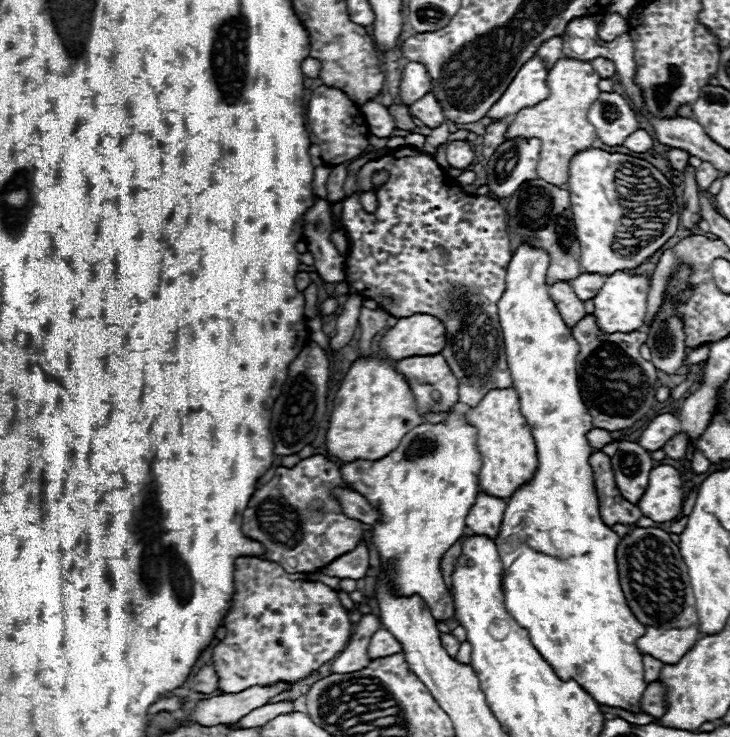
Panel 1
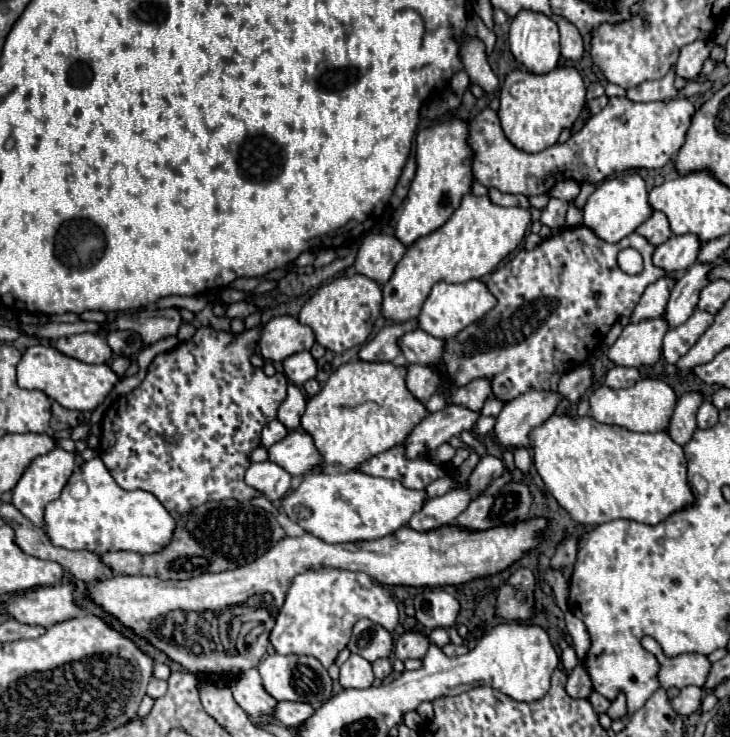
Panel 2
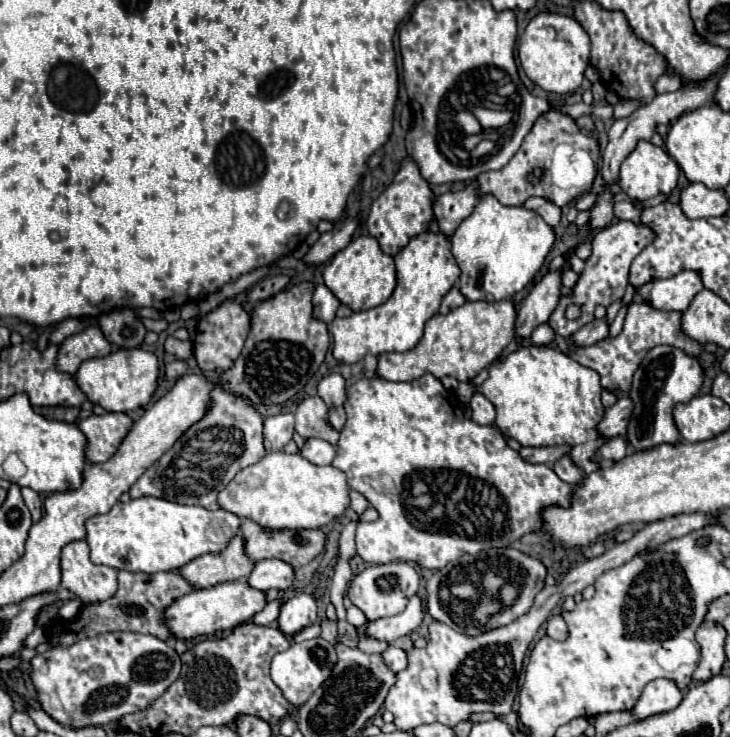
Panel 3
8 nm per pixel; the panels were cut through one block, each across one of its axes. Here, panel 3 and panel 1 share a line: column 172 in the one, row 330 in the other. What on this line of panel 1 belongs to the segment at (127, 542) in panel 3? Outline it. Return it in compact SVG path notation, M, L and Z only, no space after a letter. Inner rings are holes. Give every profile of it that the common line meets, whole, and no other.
M522 244L508 264L506 292L498 302L512 384L518 392L522 414L532 430L538 450L538 468L534 476L506 500L502 526L494 540L504 564L504 604L516 622L528 628L532 644L562 680L574 678L598 704L640 712L640 698L646 690L646 680L642 652L636 648L636 640L638 636L644 636L646 626L630 612L620 588L616 562L620 536L600 518L598 494L590 466L592 446L586 438L594 426L582 400L576 372L576 356L580 348L572 338L570 328L560 318L556 304L548 296L548 264L550 256L544 250Z

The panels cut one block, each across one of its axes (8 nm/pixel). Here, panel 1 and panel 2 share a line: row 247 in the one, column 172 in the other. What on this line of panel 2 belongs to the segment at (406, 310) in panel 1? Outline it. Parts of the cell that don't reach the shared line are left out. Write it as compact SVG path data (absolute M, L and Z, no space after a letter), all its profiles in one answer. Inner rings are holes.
M262 324L250 328L250 330L244 330L242 334L234 334L234 332L218 332L210 326L202 326L196 330L196 334L188 340L188 342L182 342L178 344L174 350L170 352L164 352L164 354L158 354L148 370L146 370L146 376L142 380L142 384L138 388L134 388L132 392L120 396L104 414L102 418L102 438L100 438L100 458L102 462L106 464L108 472L112 474L112 478L116 480L116 484L124 490L146 490L150 494L154 494L160 504L168 510L168 512L178 512L178 514L186 514L190 512L194 506L200 506L202 502L210 502L210 500L226 500L226 498L234 498L234 500L250 500L252 496L256 496L258 492L256 490L250 490L250 486L244 484L244 478L242 474L246 472L246 466L250 466L248 462L248 454L250 450L258 448L262 442L260 442L260 432L262 428L272 422L276 418L276 410L278 406L282 404L282 398L286 398L286 386L288 386L288 380L284 374L276 372L274 376L266 376L260 368L254 368L250 358L256 354L256 344L260 340L260 334L262 334Z

